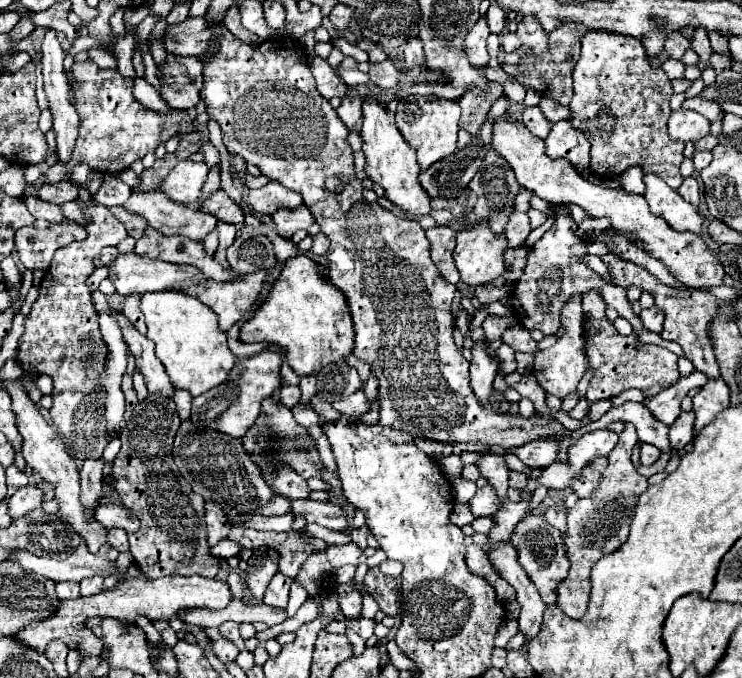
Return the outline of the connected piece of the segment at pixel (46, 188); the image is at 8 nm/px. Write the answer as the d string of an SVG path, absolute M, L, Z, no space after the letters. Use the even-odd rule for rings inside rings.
M58 181L56 185L42 185L38 189L38 197L42 201L62 205L66 201L74 201L78 197L78 189L74 185L70 185L68 181Z

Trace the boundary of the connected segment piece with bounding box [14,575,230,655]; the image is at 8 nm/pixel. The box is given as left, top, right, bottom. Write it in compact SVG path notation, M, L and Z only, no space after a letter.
M162 577L154 581L126 581L116 583L112 589L104 589L92 597L78 597L70 601L60 601L58 609L54 611L54 617L46 617L46 621L32 621L30 625L24 625L18 633L14 633L14 639L22 645L28 645L30 649L44 653L46 645L54 639L62 639L68 649L76 649L82 655L100 655L102 653L102 639L96 637L88 629L88 619L92 617L114 617L126 623L136 623L138 615L144 615L148 619L164 619L170 621L172 617L178 617L180 609L224 609L230 601L228 583L220 579L206 579L206 577Z

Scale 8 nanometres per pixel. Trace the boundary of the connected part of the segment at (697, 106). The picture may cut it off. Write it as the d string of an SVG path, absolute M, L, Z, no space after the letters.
M696 95L696 97L692 97L692 99L686 99L682 107L684 107L684 109L698 111L698 113L702 113L704 117L708 117L710 121L714 121L714 119L720 115L720 111L722 111L722 107L720 107L716 101L710 101L710 99L702 97L702 95Z

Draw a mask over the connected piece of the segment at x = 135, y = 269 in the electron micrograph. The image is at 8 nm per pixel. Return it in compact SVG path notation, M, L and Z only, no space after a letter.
M134 251L118 253L118 257L112 261L108 269L110 269L108 279L114 283L120 295L164 291L186 279L192 281L206 279L204 273L192 265L164 263L158 259L142 257Z

